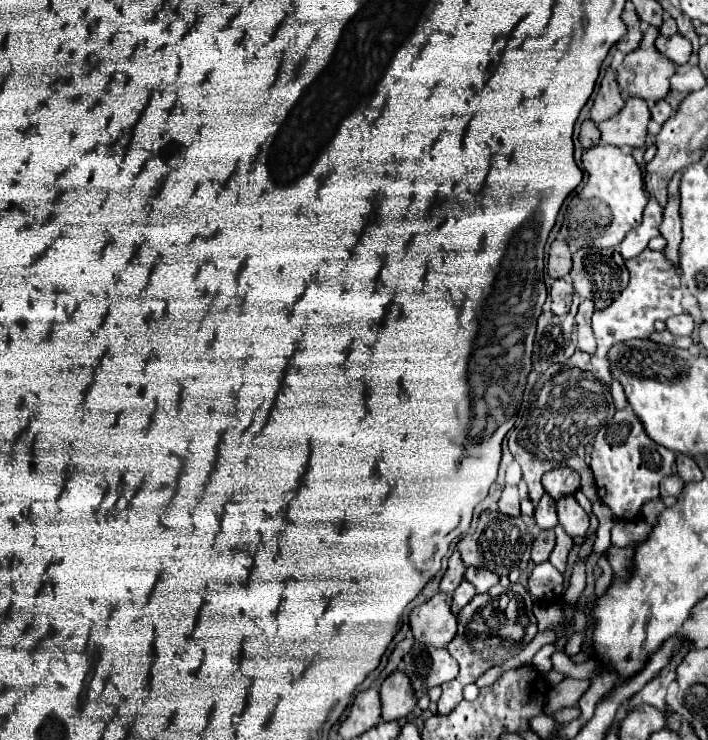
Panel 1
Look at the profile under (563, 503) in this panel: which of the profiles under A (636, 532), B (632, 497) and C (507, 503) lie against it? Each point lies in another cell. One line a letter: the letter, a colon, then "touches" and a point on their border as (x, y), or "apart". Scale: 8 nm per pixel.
A: apart
B: apart
C: apart

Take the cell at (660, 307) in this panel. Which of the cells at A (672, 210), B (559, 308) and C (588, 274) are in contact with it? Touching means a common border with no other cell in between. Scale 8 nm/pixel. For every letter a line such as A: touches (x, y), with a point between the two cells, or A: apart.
A: touches (670, 258)
B: apart
C: touches (622, 290)

